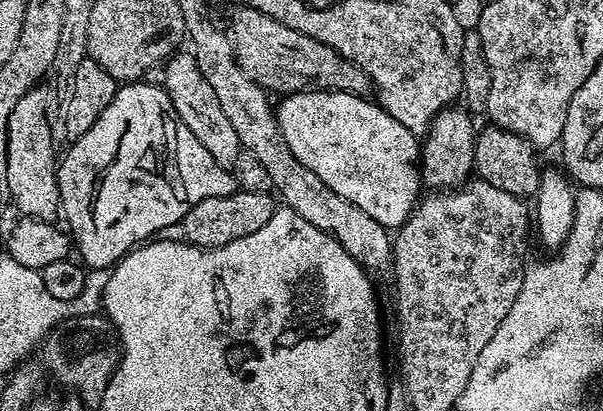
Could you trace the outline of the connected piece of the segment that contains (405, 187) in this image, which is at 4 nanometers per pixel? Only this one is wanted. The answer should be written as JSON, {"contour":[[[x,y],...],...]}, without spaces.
{"contour":[[[305,89],[302,93],[287,93],[277,102],[278,126],[292,147],[292,155],[308,167],[308,171],[320,175],[336,195],[344,195],[348,203],[356,203],[360,211],[372,215],[376,223],[386,229],[397,231],[410,214],[414,212],[423,192],[422,170],[420,168],[420,141],[404,123],[396,123],[388,111],[366,97],[357,97],[351,93],[341,93],[331,89]]]}

